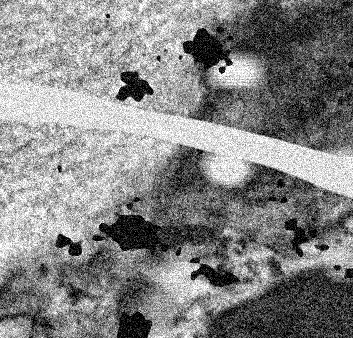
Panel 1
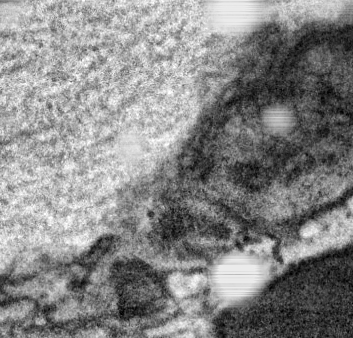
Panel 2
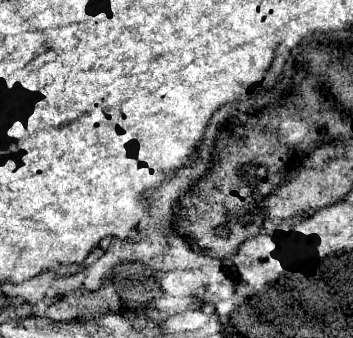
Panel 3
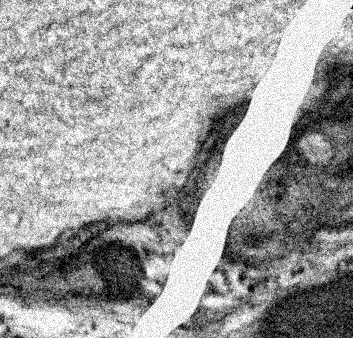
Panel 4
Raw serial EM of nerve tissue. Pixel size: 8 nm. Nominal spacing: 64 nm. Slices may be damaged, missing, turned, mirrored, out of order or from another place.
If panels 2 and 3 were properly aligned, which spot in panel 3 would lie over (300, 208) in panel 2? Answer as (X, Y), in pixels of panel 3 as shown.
(300, 208)

